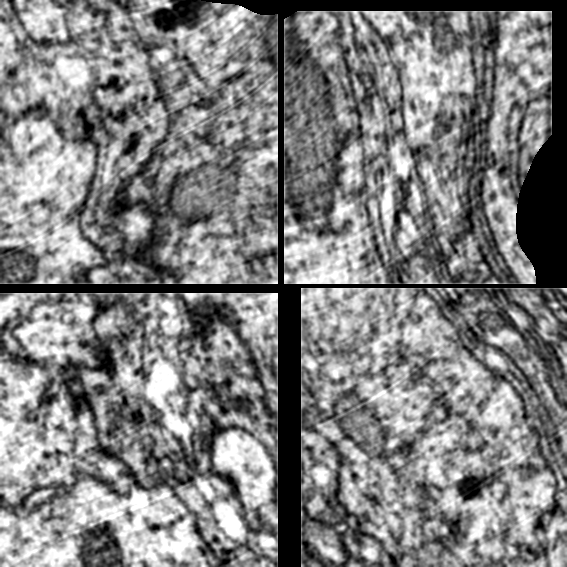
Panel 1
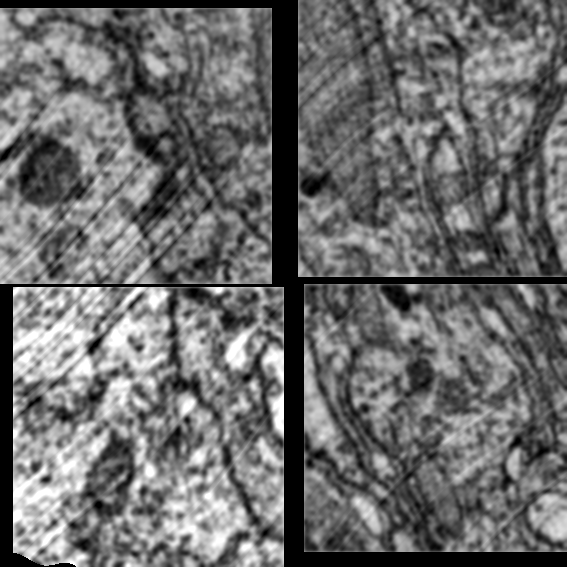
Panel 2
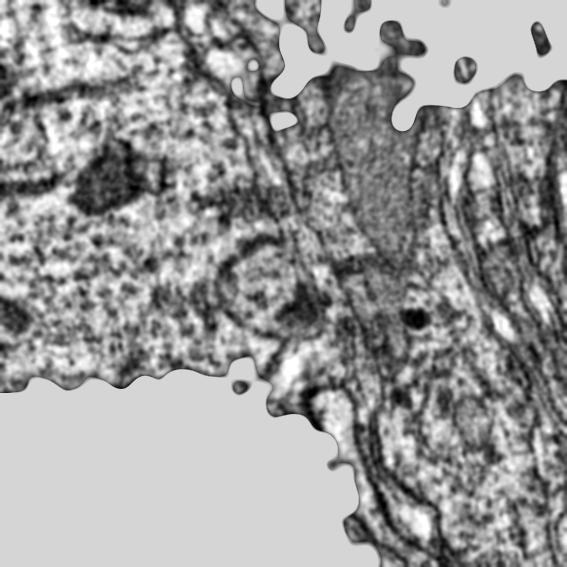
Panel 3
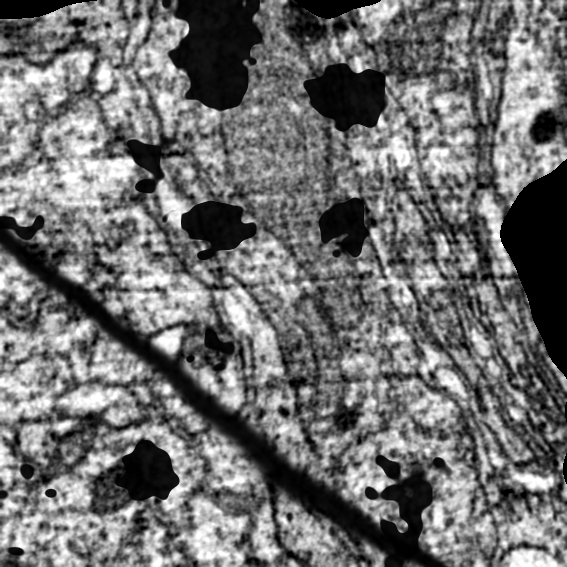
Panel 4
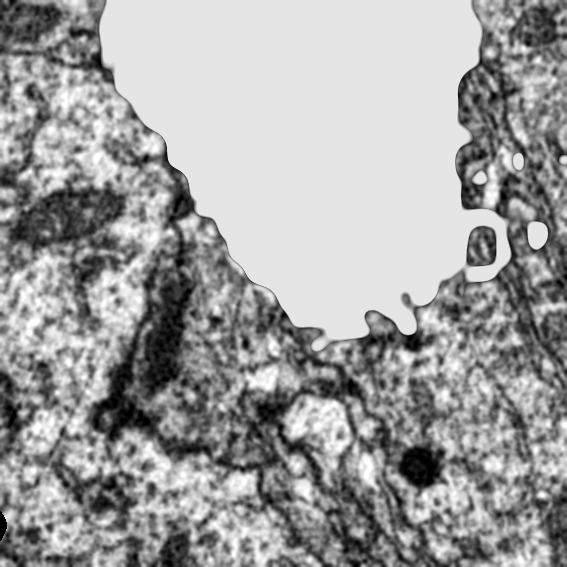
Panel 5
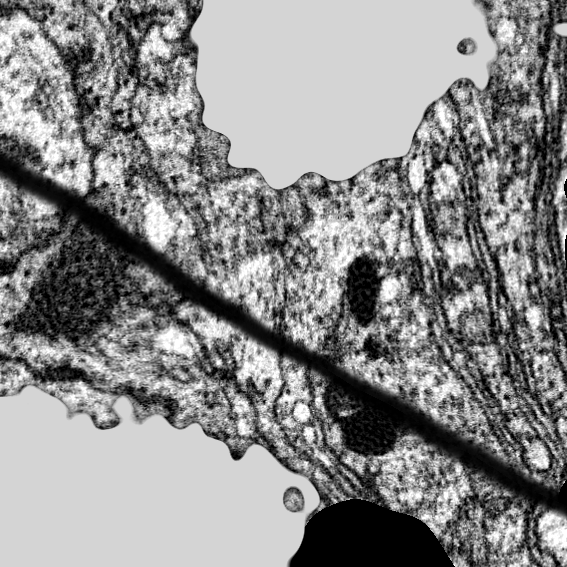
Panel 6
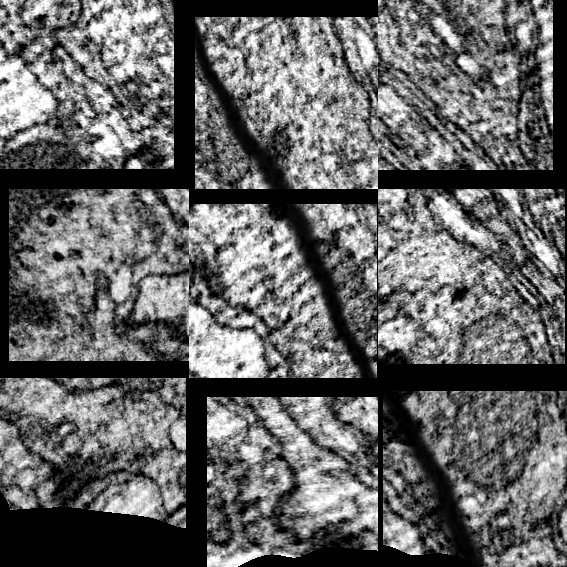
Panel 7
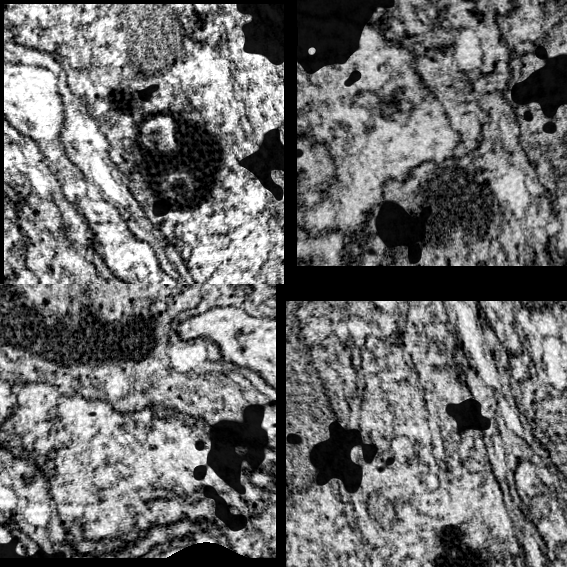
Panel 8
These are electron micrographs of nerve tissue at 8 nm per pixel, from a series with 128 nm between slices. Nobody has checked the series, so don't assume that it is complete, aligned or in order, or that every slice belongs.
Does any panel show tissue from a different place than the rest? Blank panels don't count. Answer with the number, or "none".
none

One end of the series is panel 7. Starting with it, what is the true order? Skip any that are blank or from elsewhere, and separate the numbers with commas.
7, 8, 6, 5, 1, 2, 3, 4

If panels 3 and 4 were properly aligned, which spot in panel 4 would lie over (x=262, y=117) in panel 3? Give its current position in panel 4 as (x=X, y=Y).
(x=169, y=181)

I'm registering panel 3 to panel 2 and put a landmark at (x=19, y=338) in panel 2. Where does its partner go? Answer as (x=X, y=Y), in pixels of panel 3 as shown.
(x=48, y=346)

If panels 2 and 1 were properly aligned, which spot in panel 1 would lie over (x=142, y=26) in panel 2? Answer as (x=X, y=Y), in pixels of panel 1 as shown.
(x=120, y=98)

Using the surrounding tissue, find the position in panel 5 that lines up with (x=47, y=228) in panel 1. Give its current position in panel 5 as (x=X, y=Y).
(x=155, y=168)

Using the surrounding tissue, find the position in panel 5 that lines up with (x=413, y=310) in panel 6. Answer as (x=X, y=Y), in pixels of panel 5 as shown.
(x=505, y=324)

